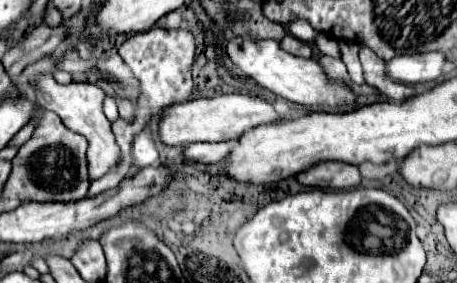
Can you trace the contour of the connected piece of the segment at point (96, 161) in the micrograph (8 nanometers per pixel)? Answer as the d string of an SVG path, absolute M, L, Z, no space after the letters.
M42 74L40 78L34 78L32 82L32 90L34 90L34 100L44 108L44 110L52 110L60 116L60 120L64 122L64 126L80 136L84 136L88 140L88 174L90 180L102 178L104 174L110 172L110 168L118 166L118 144L114 140L112 134L112 124L108 122L108 118L102 112L102 104L104 104L104 90L98 84L90 84L90 82L70 82L66 86L58 84L54 80L52 74Z

